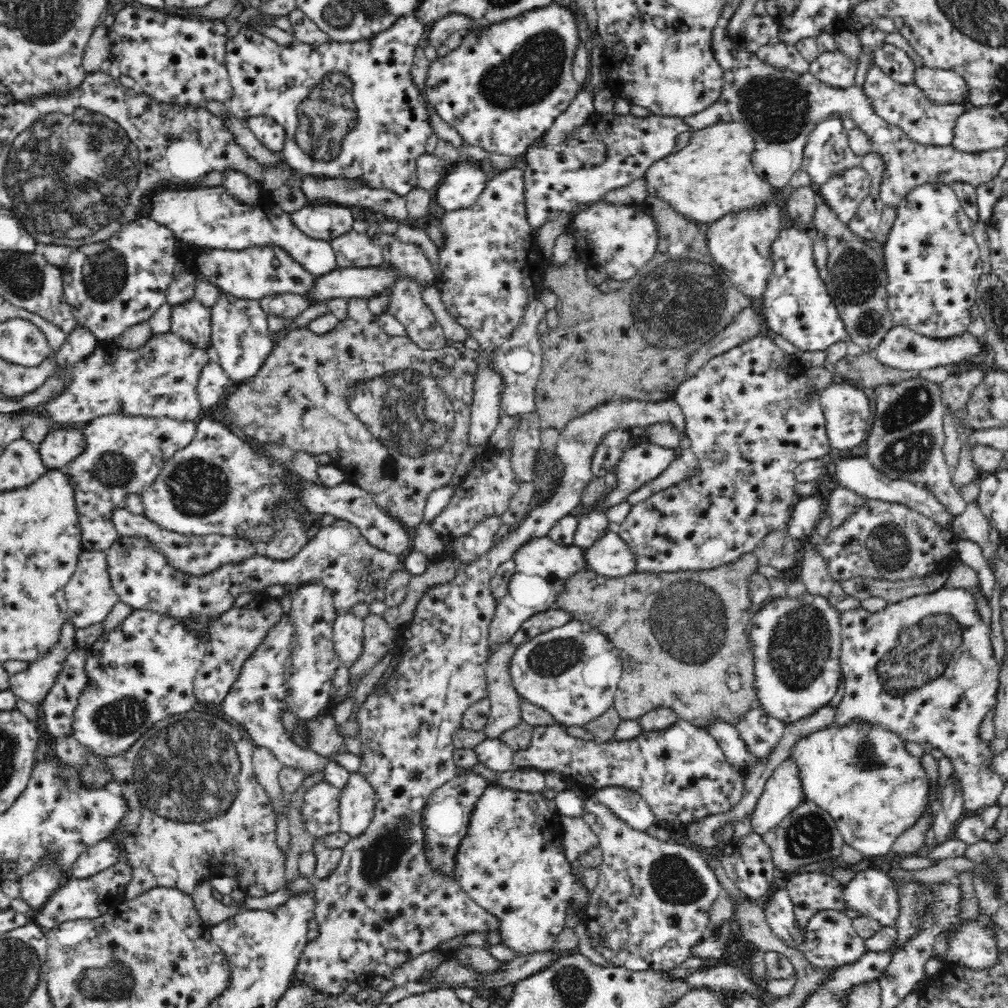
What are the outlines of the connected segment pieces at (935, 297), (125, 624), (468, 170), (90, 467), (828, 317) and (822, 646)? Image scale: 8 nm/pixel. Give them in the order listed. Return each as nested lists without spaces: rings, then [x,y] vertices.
[[[922,184],[912,188],[900,200],[894,224],[890,226],[886,240],[881,245],[888,275],[885,288],[887,307],[894,324],[933,339],[948,339],[966,332],[972,322],[970,308],[975,304],[976,288],[984,266],[972,236],[972,219],[962,208],[958,195],[956,189],[945,184]]]
[[[133,609],[114,630],[102,634],[87,649],[86,688],[80,692],[73,712],[72,735],[89,752],[104,758],[124,754],[156,723],[188,712],[197,702],[193,693],[194,676],[207,648],[184,624],[171,616]]]
[[[463,158],[453,164],[434,190],[436,202],[447,211],[470,208],[483,193],[487,174]]]
[[[108,415],[99,416],[86,423],[83,428],[87,448],[76,460],[65,466],[64,472],[76,483],[76,505],[81,529],[83,548],[105,551],[119,538],[119,533],[111,524],[110,513],[114,508],[123,507],[125,499],[130,494],[139,495],[162,471],[175,452],[192,442],[197,431],[196,421],[179,421],[168,417],[154,418],[145,416]]]
[[[789,225],[772,240],[773,270],[764,294],[755,298],[753,306],[764,317],[765,333],[776,333],[800,352],[822,352],[840,341],[850,340],[847,328],[833,303],[822,273],[812,253],[810,230]]]
[[[804,594],[796,600],[788,598],[771,599],[759,607],[758,614],[751,620],[750,638],[753,642],[755,660],[755,689],[757,703],[770,715],[785,723],[803,719],[822,708],[834,698],[842,682],[839,663],[841,651],[841,613],[829,606],[829,600],[822,596]]]

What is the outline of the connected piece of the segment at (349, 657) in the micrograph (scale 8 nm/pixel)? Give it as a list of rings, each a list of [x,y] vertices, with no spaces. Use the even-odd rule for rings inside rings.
[[[339,611],[333,624],[333,643],[342,666],[349,668],[363,655],[363,618]]]

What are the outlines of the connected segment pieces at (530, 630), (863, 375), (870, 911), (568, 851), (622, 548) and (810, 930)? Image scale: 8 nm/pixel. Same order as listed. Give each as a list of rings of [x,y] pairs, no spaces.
[[[549,609],[546,612],[540,612],[522,623],[518,632],[511,638],[511,643],[518,648],[521,644],[527,643],[539,634],[544,634],[553,628],[564,626],[572,619],[572,613],[564,609]]]
[[[872,351],[858,356],[846,354],[837,361],[832,370],[858,381],[862,388],[867,385],[876,388],[885,383],[898,384],[902,380],[919,376],[919,371],[905,371],[883,365],[877,359],[876,352]]]
[[[867,869],[860,871],[846,885],[843,886],[844,900],[860,915],[866,915],[878,923],[881,927],[897,928],[900,905],[897,890],[894,889],[892,879],[880,869]]]
[[[559,814],[557,819],[557,824],[562,832],[565,855],[571,864],[576,865],[576,858],[584,850],[588,850],[592,846],[599,846],[596,835],[590,831],[582,817],[570,817]]]
[[[613,529],[592,548],[585,550],[585,559],[590,569],[605,577],[621,577],[636,572],[635,554]]]
[[[840,911],[817,912],[807,922],[805,942],[798,950],[806,955],[806,960],[818,969],[833,970],[840,966],[848,966],[864,956],[867,946],[852,925],[852,915]]]

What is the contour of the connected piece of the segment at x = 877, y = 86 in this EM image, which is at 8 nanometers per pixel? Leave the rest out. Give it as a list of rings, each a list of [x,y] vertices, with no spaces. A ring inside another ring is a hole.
[[[875,64],[868,70],[862,87],[876,115],[886,123],[899,127],[910,140],[926,146],[950,146],[956,138],[960,118],[970,107],[967,103],[936,104],[919,86],[898,84]]]

